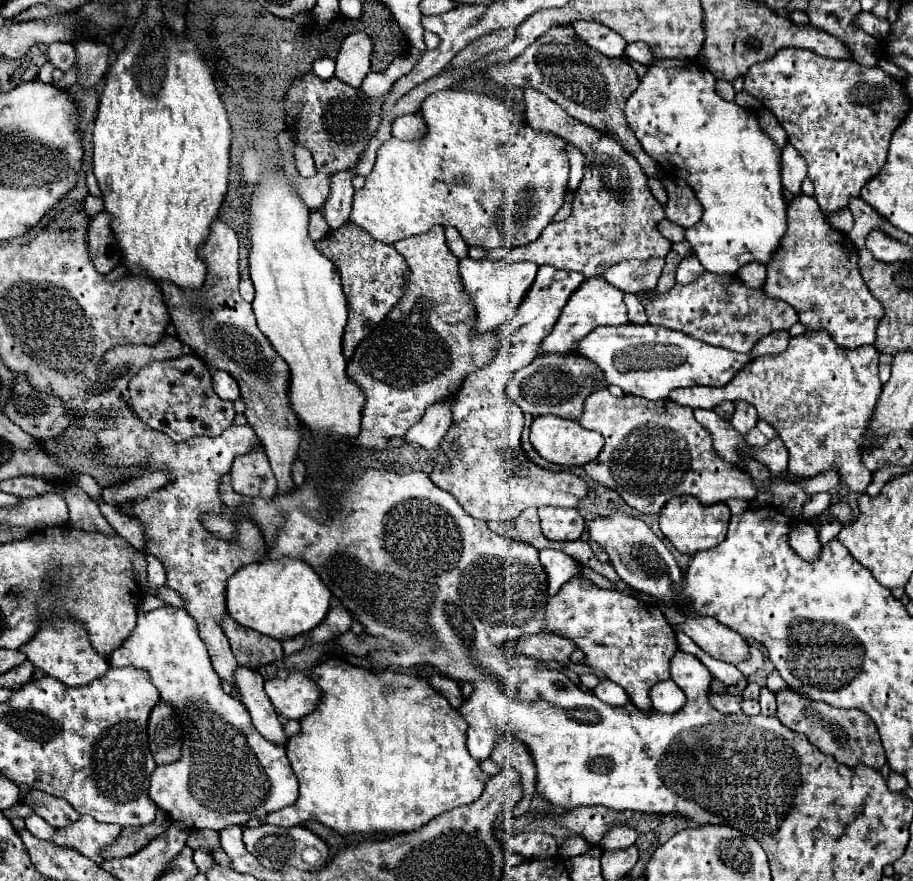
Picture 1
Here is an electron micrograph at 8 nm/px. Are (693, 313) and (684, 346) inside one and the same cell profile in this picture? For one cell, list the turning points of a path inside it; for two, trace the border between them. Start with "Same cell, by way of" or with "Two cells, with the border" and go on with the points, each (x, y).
Two cells, with the border (647, 322), (650, 325), (667, 327), (671, 330), (682, 332), (688, 337), (699, 339), (704, 341), (704, 343), (729, 349), (736, 353), (750, 352)

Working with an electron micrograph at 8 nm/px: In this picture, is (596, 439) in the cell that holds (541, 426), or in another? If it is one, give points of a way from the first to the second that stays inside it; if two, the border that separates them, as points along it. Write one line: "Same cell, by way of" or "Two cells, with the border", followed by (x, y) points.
Same cell, by way of (571, 424), (590, 437)

